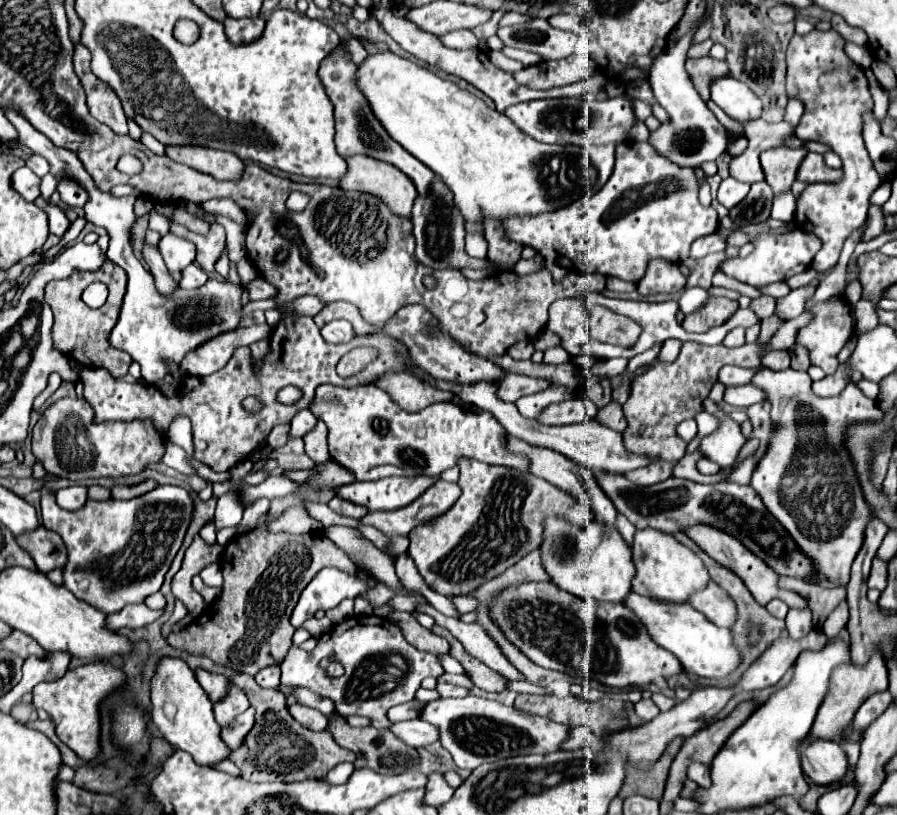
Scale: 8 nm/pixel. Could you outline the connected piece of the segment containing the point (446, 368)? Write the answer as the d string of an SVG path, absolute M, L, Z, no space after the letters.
M417 304L401 308L383 328L389 336L403 340L405 346L411 352L411 358L415 364L427 372L435 380L447 380L449 384L477 384L479 380L503 380L507 374L501 366L493 364L491 360L485 360L481 356L473 356L467 350L463 350L459 344L455 344L449 336L441 334L437 328L437 322L429 314L427 308L421 308Z

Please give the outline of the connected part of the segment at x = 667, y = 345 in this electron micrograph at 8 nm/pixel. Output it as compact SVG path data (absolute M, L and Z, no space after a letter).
M669 339L663 343L659 359L663 362L673 362L681 349L682 342L676 339Z

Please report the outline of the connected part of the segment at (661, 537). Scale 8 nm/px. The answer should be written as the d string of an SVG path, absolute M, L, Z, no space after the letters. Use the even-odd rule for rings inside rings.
M637 530L633 542L633 564L637 574L633 578L633 590L641 596L669 602L669 604L687 604L689 598L707 588L711 582L709 572L705 570L703 562L683 544L679 544L673 536L657 532L657 530Z

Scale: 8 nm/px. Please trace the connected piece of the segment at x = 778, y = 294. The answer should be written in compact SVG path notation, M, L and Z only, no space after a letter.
M785 281L775 282L764 286L760 289L764 295L772 296L775 299L785 297L785 294L791 292L791 288L786 284Z

